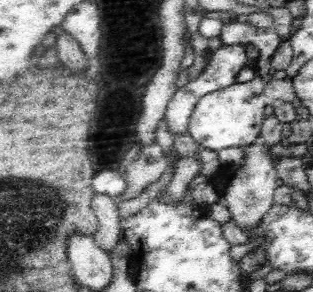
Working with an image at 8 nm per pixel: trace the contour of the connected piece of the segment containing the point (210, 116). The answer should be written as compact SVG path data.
M260 76L250 82L234 83L222 90L206 94L194 107L187 132L200 144L220 152L226 148L244 148L259 139L259 134L265 121L265 109L271 100L264 94L265 83Z

